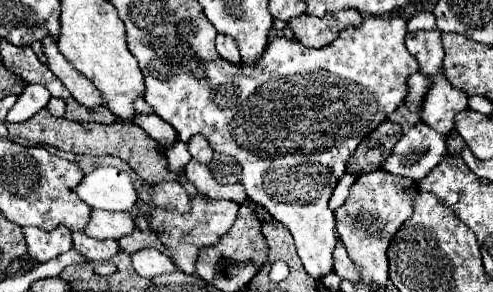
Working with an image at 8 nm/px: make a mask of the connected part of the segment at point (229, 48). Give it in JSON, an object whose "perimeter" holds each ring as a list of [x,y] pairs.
{"perimeter":[[[217,34],[217,52],[221,54],[223,60],[229,60],[231,64],[239,64],[241,62],[235,40],[225,36],[225,34]]]}

